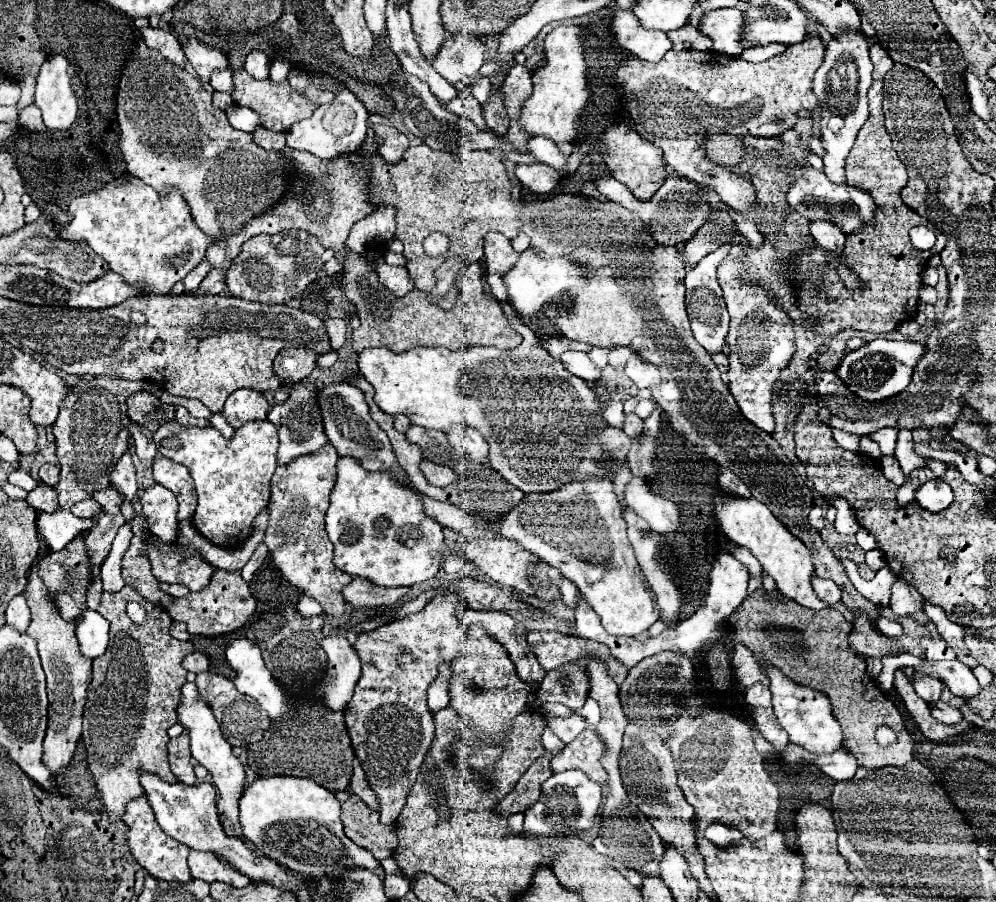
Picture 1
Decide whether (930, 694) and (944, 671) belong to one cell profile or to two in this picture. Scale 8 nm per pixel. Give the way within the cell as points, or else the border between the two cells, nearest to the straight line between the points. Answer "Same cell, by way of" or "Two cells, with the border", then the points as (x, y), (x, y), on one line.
Two cells, with the border (911, 671), (916, 669), (918, 672), (926, 674), (926, 676), (937, 678), (944, 686)

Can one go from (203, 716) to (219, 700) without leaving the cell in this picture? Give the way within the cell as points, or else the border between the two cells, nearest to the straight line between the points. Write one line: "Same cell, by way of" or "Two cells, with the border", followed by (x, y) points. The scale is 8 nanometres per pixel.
Two cells, with the border (195, 682), (203, 699), (208, 701), (212, 712), (214, 712), (224, 738), (233, 747)

